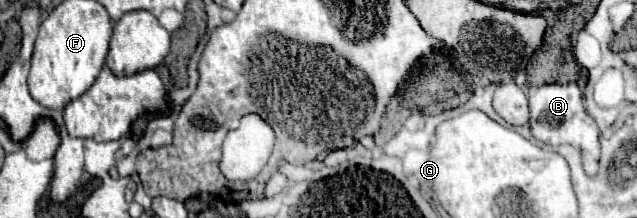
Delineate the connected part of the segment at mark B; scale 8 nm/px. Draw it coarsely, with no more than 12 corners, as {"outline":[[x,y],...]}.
{"outline":[[577,83],[529,91],[531,133],[579,147],[597,175],[599,127]]}

